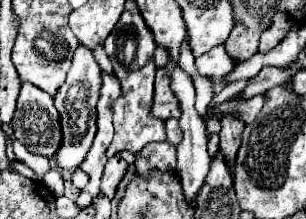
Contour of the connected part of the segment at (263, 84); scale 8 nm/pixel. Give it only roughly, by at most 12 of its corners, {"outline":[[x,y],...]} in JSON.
{"outline":[[263,67],[247,81],[237,97],[255,97],[281,85],[289,73],[279,67]]}

